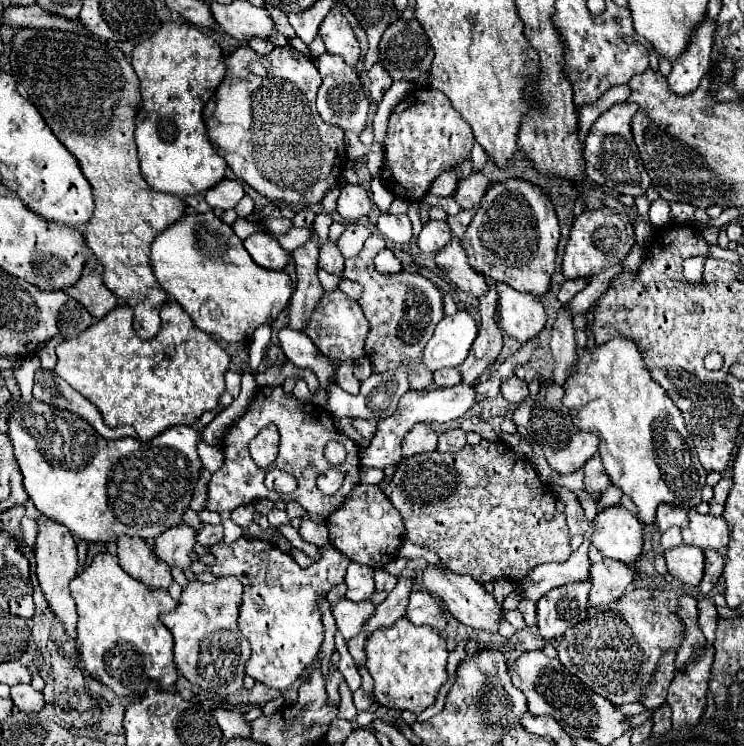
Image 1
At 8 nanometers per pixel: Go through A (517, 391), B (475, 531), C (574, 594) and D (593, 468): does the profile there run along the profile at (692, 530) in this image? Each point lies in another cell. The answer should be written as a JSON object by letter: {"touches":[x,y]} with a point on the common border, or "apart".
{"A":"apart","B":"apart","C":"apart","D":"apart"}

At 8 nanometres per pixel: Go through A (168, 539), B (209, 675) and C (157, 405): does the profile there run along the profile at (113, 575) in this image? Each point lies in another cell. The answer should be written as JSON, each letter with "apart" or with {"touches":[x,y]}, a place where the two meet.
{"A":"apart","B":{"touches":[172,636]},"C":"apart"}

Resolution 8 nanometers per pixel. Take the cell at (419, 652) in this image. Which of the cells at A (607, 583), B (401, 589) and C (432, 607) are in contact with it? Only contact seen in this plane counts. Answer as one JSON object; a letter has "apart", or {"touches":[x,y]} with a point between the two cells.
{"A":"apart","B":{"touches":[385,627]},"C":{"touches":[420,625]}}

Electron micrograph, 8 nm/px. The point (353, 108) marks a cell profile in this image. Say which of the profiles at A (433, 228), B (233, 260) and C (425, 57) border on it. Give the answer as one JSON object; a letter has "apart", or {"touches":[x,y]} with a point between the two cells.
{"A":"apart","B":"apart","C":"apart"}

